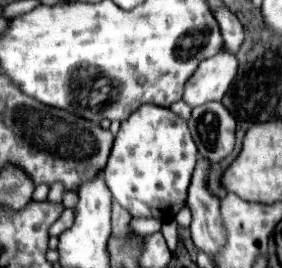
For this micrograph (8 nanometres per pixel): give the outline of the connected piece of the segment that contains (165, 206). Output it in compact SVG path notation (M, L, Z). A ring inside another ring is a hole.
M142 106L122 122L102 176L106 174L114 202L126 208L132 218L170 220L186 206L186 190L196 160L198 150L188 124L168 108Z

